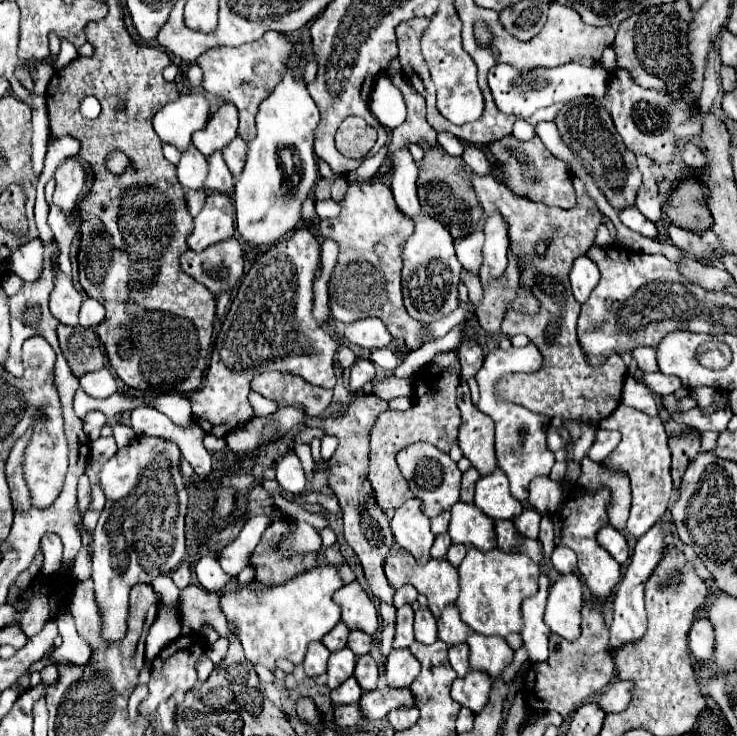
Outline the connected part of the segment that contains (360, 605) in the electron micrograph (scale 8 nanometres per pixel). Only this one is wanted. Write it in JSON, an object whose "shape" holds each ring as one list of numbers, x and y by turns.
{"shape":[[354,580,350,584,344,584,336,594,332,596,334,602,342,608,342,622,350,630,362,630,366,634,374,634,378,628,378,612,368,598,368,594,362,590,362,586]]}

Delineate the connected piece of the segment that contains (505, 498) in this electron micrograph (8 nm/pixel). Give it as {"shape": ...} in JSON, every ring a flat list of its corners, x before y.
{"shape":[[496,468,492,474,480,476,480,480,476,482,474,504,494,520,512,520,524,508,516,498,512,498,508,490,508,478,500,468]]}

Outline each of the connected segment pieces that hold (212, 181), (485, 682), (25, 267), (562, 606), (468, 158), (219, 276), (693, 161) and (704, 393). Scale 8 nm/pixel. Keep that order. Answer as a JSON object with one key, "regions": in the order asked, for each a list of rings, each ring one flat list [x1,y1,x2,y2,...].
{"regions":[[[216,152,208,156,208,178,204,180,206,190,216,190,216,192,226,192,230,194,234,188,234,176,230,174,222,152]],[[470,670,464,678,456,678,452,684,452,698,460,702,462,706,470,708,474,714,478,714,490,696,492,678,480,670]],[[40,238,28,240,24,246,18,246,10,256,10,268,22,280,34,282,42,272,42,242,40,242]],[[562,574,548,592,544,622,548,628,566,638,576,640,580,636,580,608,582,608,582,582,576,574]],[[466,146,464,154,462,154,462,160,464,160,464,164,470,166,470,170,476,172,476,174,488,174,490,168,492,168,492,164,488,162,486,154,484,154,478,146]],[[232,236,224,242,216,242,202,252,186,252,180,258,182,272,204,284,210,292,220,296,224,290,234,290,244,274,244,250]],[[688,142,682,148,682,158,688,167,701,170,707,165,707,160,700,148]],[[696,386,690,390,690,398,694,398,698,402,698,408,704,408,704,406,710,406,712,404,712,398,714,398,714,390,710,390,710,386]]]}

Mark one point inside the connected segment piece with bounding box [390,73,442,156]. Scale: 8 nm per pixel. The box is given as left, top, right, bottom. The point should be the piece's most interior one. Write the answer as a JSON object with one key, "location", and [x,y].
{"location":[415,128]}

